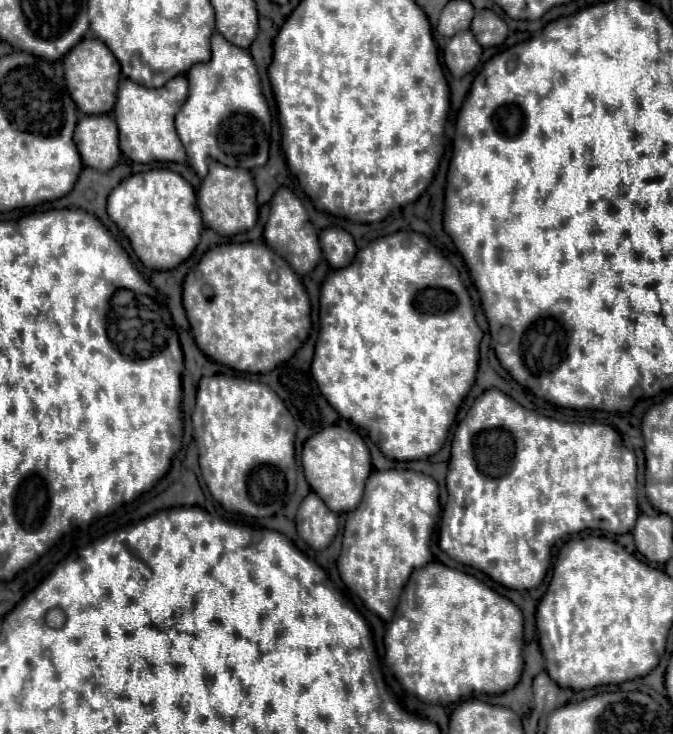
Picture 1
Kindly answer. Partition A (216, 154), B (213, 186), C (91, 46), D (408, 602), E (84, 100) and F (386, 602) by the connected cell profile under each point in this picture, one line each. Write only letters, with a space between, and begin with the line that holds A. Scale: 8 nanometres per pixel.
A
B
C E
D
F

